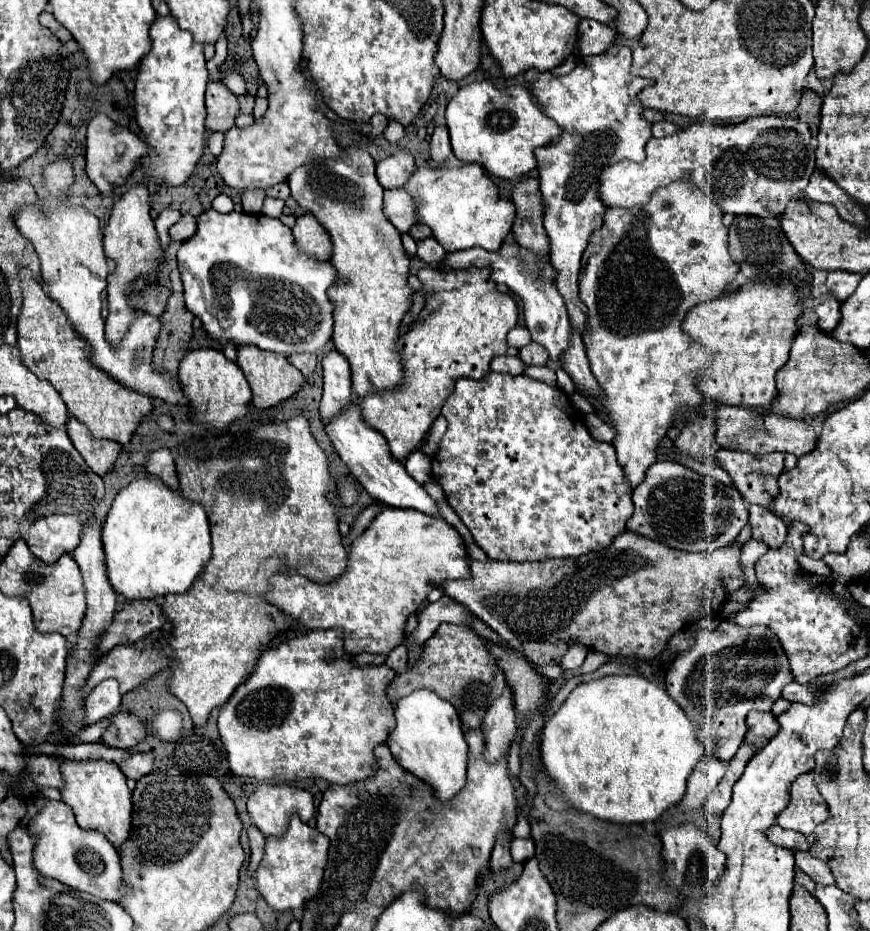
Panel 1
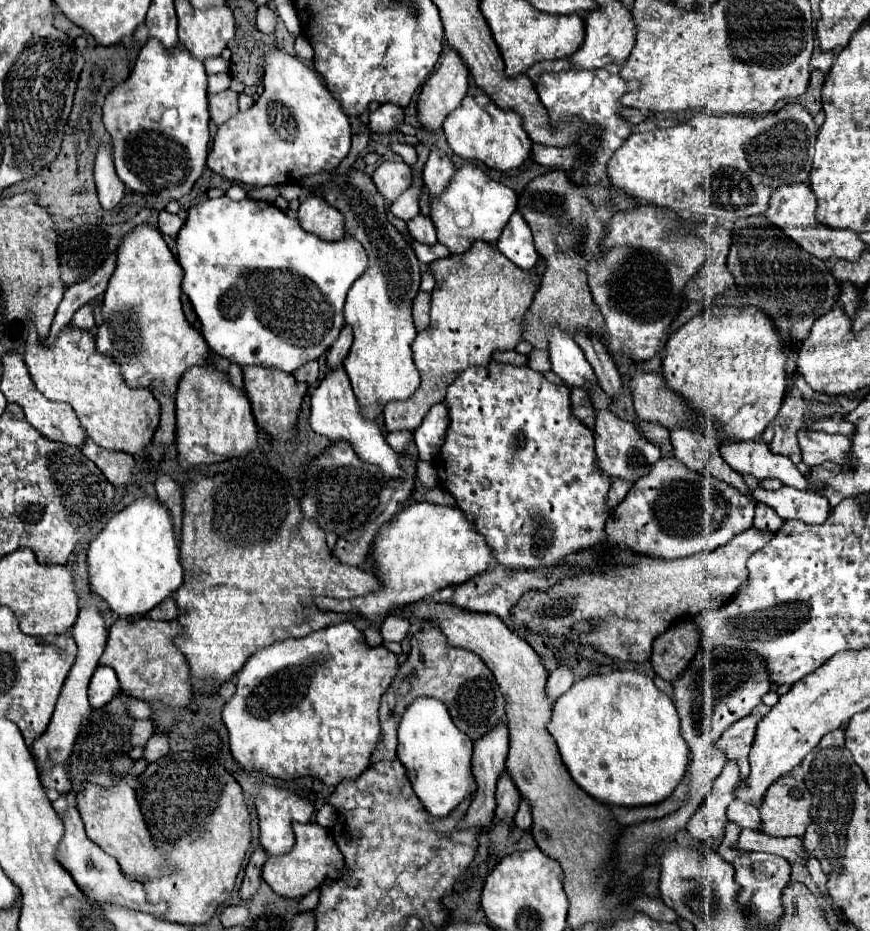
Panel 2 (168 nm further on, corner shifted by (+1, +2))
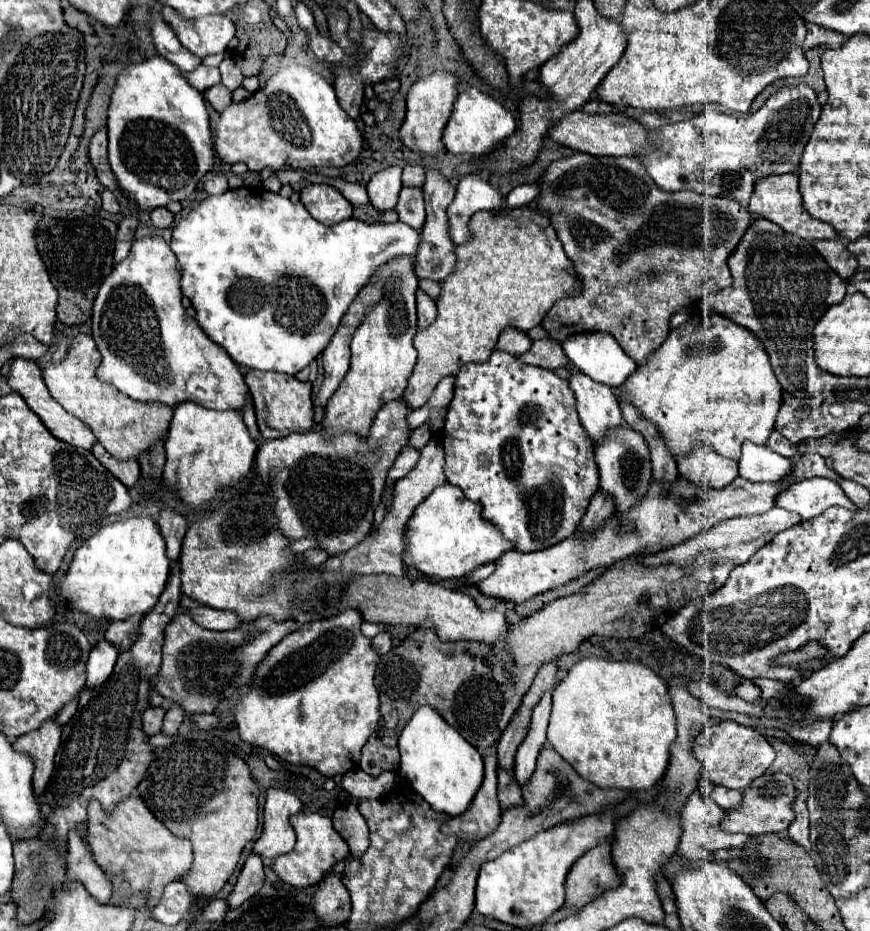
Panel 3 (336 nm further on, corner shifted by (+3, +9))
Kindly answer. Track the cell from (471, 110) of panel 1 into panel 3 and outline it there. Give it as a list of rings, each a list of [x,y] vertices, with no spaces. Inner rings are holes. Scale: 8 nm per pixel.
[[[467,89],[459,93],[459,97],[453,103],[451,119],[445,125],[443,131],[443,143],[445,149],[459,155],[487,155],[491,153],[503,139],[507,139],[517,129],[515,117],[509,109],[505,109],[499,101],[495,101],[491,95],[479,91],[479,89]]]

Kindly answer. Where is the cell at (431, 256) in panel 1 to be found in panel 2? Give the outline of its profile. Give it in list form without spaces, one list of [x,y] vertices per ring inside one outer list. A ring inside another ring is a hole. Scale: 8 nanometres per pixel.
[[[415,216],[411,222],[407,222],[407,228],[413,236],[413,240],[421,242],[421,244],[427,244],[427,246],[433,246],[437,242],[437,234],[435,234],[435,226],[433,222],[427,218],[427,216]]]

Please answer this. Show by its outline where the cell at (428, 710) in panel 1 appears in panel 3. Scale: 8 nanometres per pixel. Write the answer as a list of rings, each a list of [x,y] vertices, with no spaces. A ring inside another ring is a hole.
[[[419,707],[399,735],[401,775],[431,805],[451,817],[463,815],[483,783],[483,759],[479,751],[437,715],[433,707]]]

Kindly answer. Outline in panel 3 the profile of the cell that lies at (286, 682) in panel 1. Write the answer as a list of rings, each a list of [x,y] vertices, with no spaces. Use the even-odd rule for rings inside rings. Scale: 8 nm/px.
[[[345,609],[337,615],[305,623],[279,641],[259,663],[251,691],[237,705],[235,721],[241,739],[265,747],[289,763],[311,765],[329,777],[359,769],[361,747],[379,723],[379,695],[373,683],[379,653],[371,647],[371,639],[361,633],[361,623],[359,611]]]

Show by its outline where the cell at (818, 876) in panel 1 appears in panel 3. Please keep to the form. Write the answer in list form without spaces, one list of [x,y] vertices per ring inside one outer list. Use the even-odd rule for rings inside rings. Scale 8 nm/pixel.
[[[698,789],[695,790],[689,797],[689,801],[687,801],[687,807],[683,807],[683,835],[681,835],[681,841],[679,841],[677,855],[687,859],[687,861],[701,861],[701,863],[705,863],[705,861],[713,859],[713,851],[715,849],[743,847],[745,843],[749,843],[751,841],[749,835],[741,835],[741,833],[729,835],[729,833],[723,833],[719,829],[723,813],[725,811],[721,807],[717,807],[708,797],[701,797]]]

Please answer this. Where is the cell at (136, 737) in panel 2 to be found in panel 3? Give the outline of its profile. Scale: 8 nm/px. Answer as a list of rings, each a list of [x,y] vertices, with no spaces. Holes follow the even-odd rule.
[[[149,707],[143,713],[143,731],[147,731],[147,735],[157,735],[161,731],[163,715],[165,711],[161,707]]]

